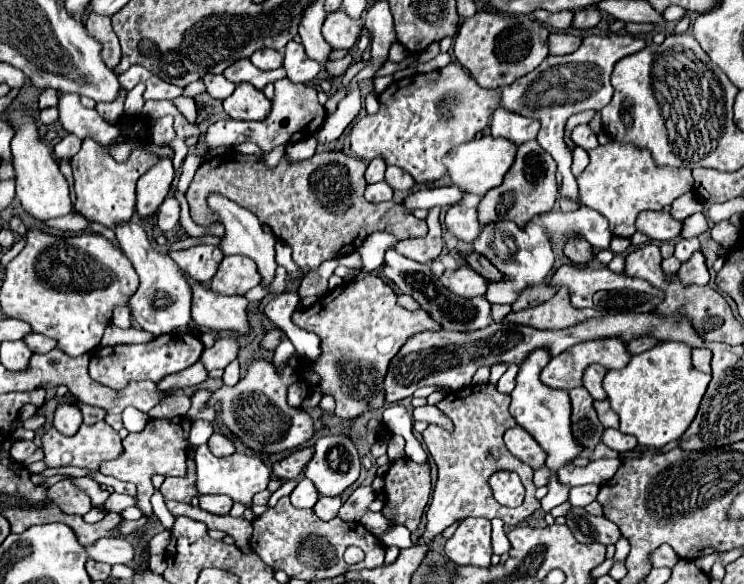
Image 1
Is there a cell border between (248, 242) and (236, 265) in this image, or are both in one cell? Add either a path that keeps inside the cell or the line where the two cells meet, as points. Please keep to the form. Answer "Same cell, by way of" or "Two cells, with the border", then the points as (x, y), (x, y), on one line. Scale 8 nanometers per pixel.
Two cells, with the border (224, 256), (243, 255), (252, 258), (261, 275), (259, 286)

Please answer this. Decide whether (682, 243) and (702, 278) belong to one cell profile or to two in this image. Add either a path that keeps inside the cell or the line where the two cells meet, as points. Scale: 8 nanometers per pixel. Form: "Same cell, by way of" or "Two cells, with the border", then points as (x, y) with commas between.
Two cells, with the border (682, 263), (689, 261), (689, 258), (692, 257), (692, 255), (696, 253), (697, 250), (700, 250)

